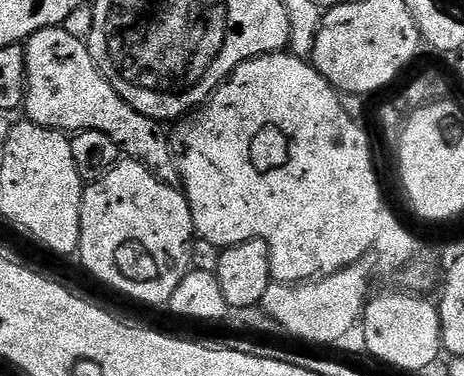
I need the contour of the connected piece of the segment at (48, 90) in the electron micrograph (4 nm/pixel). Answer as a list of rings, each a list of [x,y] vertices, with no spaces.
[[[64,27],[44,29],[29,36],[23,45],[25,51],[25,104],[23,113],[28,120],[48,129],[60,129],[66,135],[81,133],[84,129],[103,131],[103,135],[111,135],[126,158],[140,161],[142,165],[154,171],[161,171],[165,164],[174,160],[173,146],[166,126],[160,121],[151,119],[135,107],[131,107],[111,87],[111,83],[97,70],[97,64],[89,53],[85,41],[75,39],[75,35],[67,35]]]

